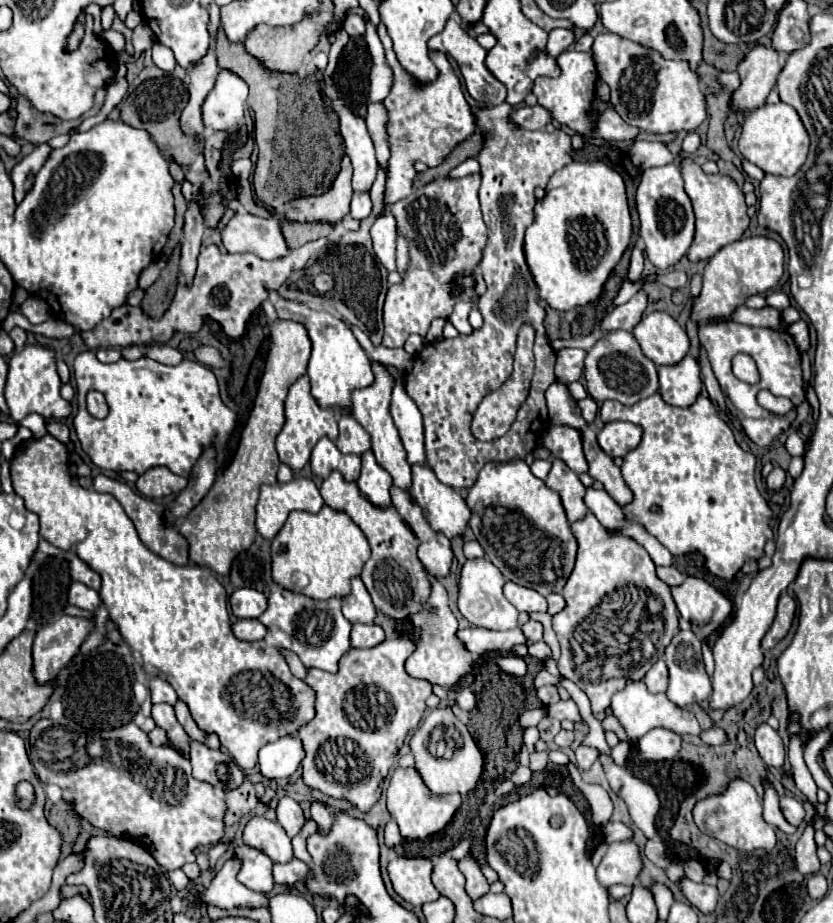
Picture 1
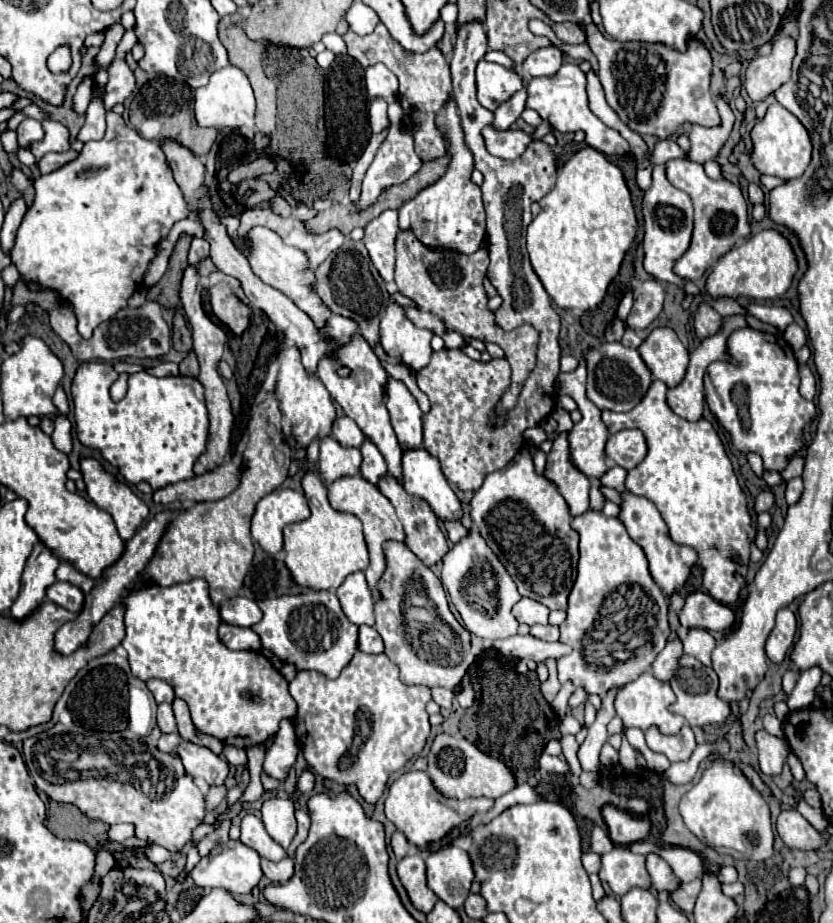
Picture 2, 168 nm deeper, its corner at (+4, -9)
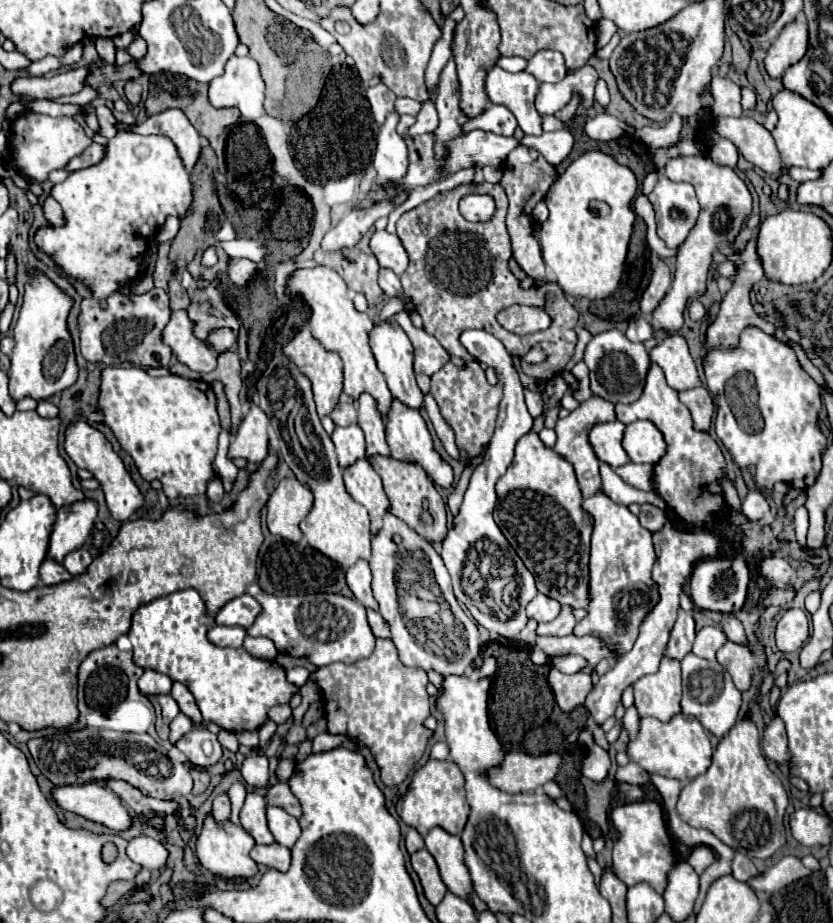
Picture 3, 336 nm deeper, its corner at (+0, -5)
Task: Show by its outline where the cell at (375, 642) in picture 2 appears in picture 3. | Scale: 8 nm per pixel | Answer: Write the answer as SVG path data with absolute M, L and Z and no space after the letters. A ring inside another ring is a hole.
M368 610L368 622L370 622L370 628L372 628L372 632L374 632L376 638L390 638L390 626L382 618L380 612Z

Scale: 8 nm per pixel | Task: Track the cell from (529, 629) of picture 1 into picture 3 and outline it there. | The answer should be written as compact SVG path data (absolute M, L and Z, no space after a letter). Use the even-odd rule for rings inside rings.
M562 606L560 616L550 624L538 624L536 634L538 636L566 636L572 634L576 626L576 618L572 614L572 606Z

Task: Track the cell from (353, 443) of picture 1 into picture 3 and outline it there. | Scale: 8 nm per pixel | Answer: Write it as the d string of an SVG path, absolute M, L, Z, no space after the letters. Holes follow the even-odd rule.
M336 404L330 418L334 420L336 426L348 426L348 424L356 422L356 408L354 408L354 404Z

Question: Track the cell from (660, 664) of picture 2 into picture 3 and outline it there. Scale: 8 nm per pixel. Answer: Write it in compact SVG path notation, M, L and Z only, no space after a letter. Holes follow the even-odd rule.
M678 610L678 620L670 632L670 640L666 644L666 656L682 660L690 650L694 642L694 618L692 614Z

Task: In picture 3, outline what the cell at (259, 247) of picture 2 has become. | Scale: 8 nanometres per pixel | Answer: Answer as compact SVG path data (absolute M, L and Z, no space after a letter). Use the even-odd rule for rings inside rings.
M318 266L312 270L294 270L288 280L286 280L286 290L288 294L298 294L304 298L304 302L312 308L312 316L308 320L308 326L312 330L312 336L332 352L338 352L342 362L344 362L344 392L350 394L354 400L362 392L372 394L376 400L376 406L382 416L386 416L390 404L392 404L392 394L384 382L384 374L380 374L376 360L372 358L372 350L368 346L368 332L372 330L372 320L368 312L358 312L354 308L354 302L348 294L346 282L340 278L338 272L326 266Z

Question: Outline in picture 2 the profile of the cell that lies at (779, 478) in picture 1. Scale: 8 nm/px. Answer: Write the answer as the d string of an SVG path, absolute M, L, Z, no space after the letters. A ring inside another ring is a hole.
M766 488L766 490L762 490L762 492L758 494L756 504L754 504L754 510L756 510L756 512L762 512L762 510L768 510L772 504L774 504L774 492L772 492L770 488Z

